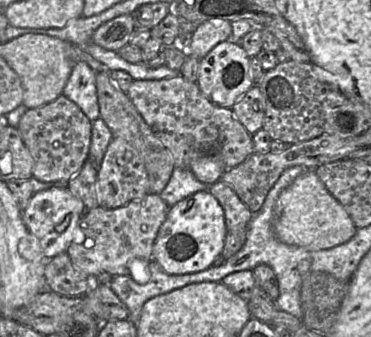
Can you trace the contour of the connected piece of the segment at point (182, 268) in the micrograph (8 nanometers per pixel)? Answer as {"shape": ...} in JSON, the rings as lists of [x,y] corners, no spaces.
{"shape":[[[208,191],[195,192],[168,209],[152,251],[152,258],[169,274],[199,272],[212,266],[224,247],[227,227],[224,210]]]}

